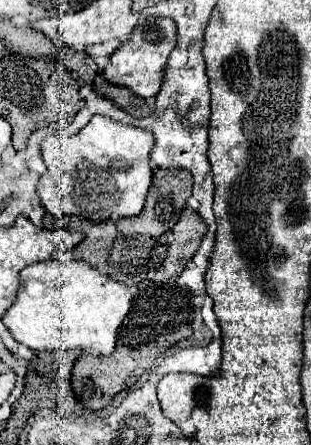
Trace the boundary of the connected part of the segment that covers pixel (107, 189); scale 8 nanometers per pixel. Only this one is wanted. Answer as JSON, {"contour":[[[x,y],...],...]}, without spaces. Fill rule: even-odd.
{"contour":[[[96,114],[78,134],[64,136],[62,132],[54,132],[44,138],[42,158],[48,166],[48,170],[46,170],[46,174],[40,176],[36,192],[40,194],[44,206],[48,210],[52,210],[54,214],[76,214],[76,216],[90,218],[94,222],[104,222],[106,218],[118,220],[118,218],[126,218],[126,216],[136,216],[136,214],[140,214],[146,192],[152,184],[152,170],[150,170],[150,156],[148,156],[152,146],[154,146],[154,136],[150,132],[136,128],[134,124],[126,124],[124,120],[112,120],[112,118]],[[106,150],[108,150],[108,170],[80,174],[80,168],[90,168],[90,158],[94,154],[102,156]]]}

